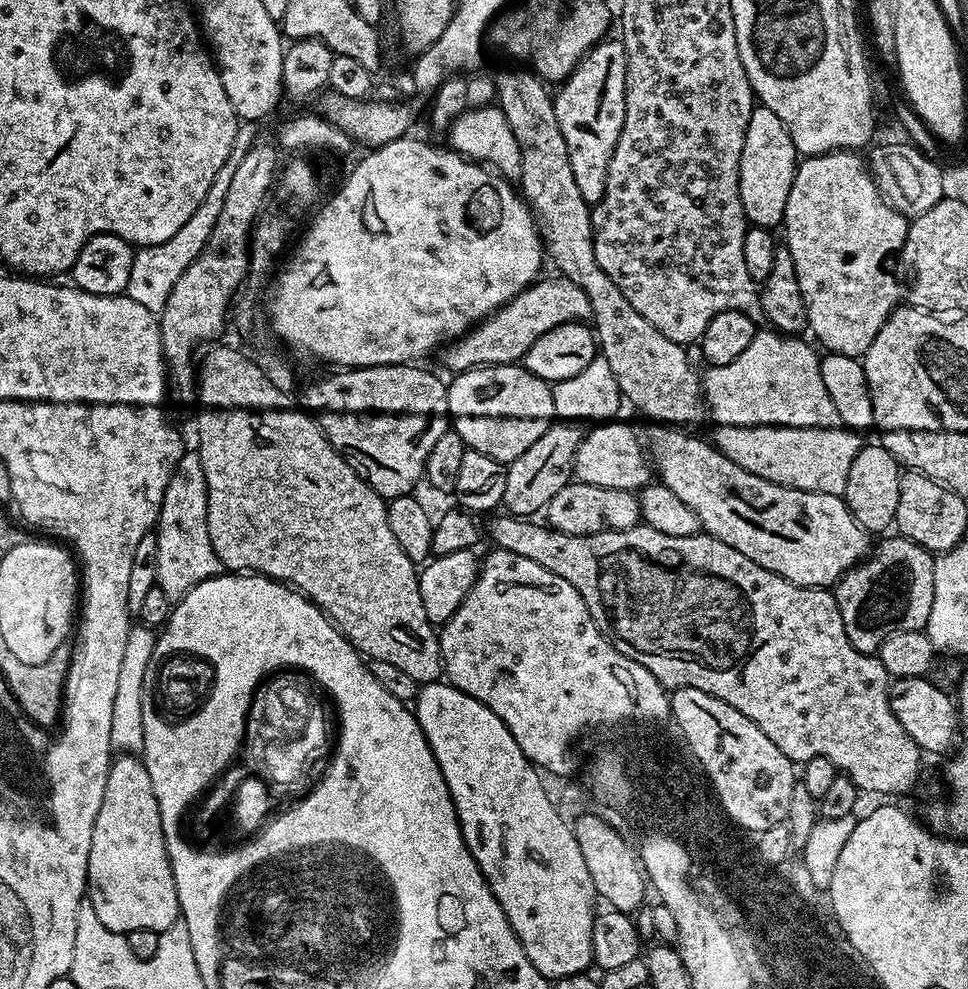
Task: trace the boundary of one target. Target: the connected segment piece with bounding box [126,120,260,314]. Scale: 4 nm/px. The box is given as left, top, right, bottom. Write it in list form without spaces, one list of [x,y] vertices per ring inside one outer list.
[[[254,120],[241,121],[237,125],[230,154],[222,162],[221,169],[217,171],[214,183],[206,192],[206,198],[202,205],[194,210],[194,214],[190,216],[189,221],[182,226],[182,229],[178,230],[172,238],[168,238],[166,242],[155,244],[152,247],[139,247],[135,251],[134,264],[131,266],[130,282],[127,284],[126,293],[132,301],[141,303],[142,306],[157,314],[164,308],[166,298],[174,288],[174,282],[182,276],[182,271],[190,266],[194,258],[200,256],[206,242],[209,241],[210,234],[213,233],[213,228],[218,220],[219,211],[222,210],[226,191],[230,188],[231,179],[234,178],[239,163],[243,161],[249,149],[259,141],[258,127],[260,127],[259,123]]]

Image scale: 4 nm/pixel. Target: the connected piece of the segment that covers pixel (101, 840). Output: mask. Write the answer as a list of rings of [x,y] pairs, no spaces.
[[[120,754],[113,759],[106,778],[106,794],[102,794],[102,806],[98,818],[94,818],[94,838],[90,838],[88,859],[88,886],[86,898],[98,914],[98,922],[106,930],[127,934],[134,930],[165,932],[181,919],[180,903],[172,873],[173,862],[169,860],[170,848],[164,845],[162,818],[158,810],[158,798],[154,798],[154,786],[150,786],[150,774],[143,759],[132,754]]]

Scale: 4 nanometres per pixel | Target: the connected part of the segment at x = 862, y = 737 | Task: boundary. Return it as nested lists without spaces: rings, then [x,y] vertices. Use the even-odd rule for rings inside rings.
[[[511,514],[504,516],[493,515],[492,521],[488,524],[488,536],[493,540],[496,548],[506,550],[510,554],[519,554],[521,558],[530,558],[530,562],[538,562],[538,566],[543,566],[545,570],[550,570],[550,574],[558,574],[558,578],[566,578],[574,590],[586,602],[586,606],[592,615],[592,621],[598,625],[601,632],[607,636],[610,643],[617,648],[626,658],[646,666],[654,678],[665,690],[675,690],[677,688],[693,688],[702,690],[746,714],[786,758],[793,762],[803,762],[810,758],[826,758],[834,765],[837,773],[843,774],[854,782],[854,786],[861,792],[877,792],[880,798],[896,798],[903,792],[912,792],[916,788],[916,783],[920,780],[920,771],[924,768],[925,757],[920,748],[902,730],[902,722],[894,718],[894,710],[890,710],[890,698],[888,689],[890,687],[890,677],[887,670],[882,666],[879,655],[859,652],[850,646],[850,638],[846,638],[846,626],[842,622],[842,614],[838,610],[838,602],[835,595],[828,588],[807,588],[801,584],[790,582],[746,558],[746,554],[738,554],[726,542],[707,534],[698,536],[687,536],[686,538],[674,538],[670,534],[662,534],[658,530],[647,526],[637,526],[630,530],[614,530],[613,532],[603,532],[602,534],[590,534],[589,536],[571,536],[562,534],[558,530],[545,526],[543,523],[535,524],[537,521],[532,518],[521,518]]]

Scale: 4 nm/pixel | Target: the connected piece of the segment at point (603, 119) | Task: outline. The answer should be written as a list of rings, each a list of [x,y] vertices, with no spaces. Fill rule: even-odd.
[[[605,38],[595,44],[559,88],[554,103],[562,138],[566,138],[566,150],[570,150],[574,182],[582,198],[586,198],[590,206],[595,206],[606,190],[610,158],[614,146],[618,146],[618,134],[622,134],[626,114],[626,50],[623,40]]]

